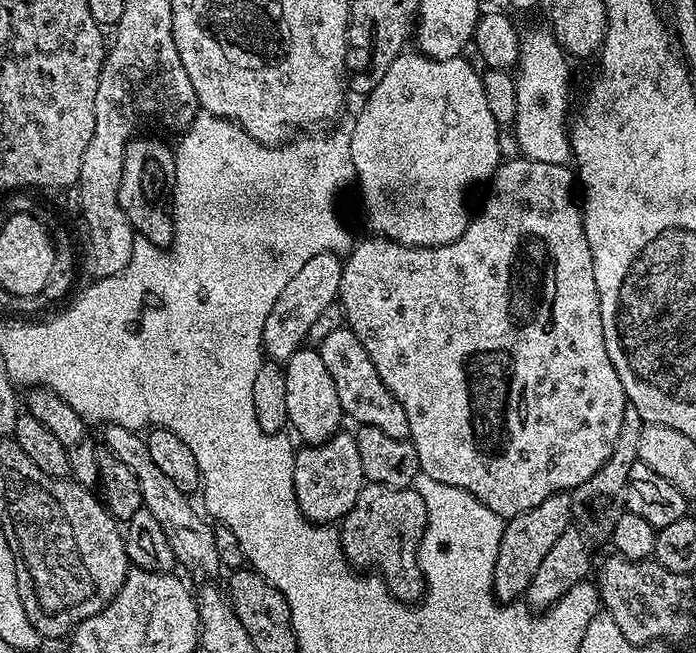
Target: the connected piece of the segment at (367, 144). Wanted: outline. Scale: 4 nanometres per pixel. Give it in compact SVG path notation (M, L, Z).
M416 50L405 51L386 70L386 74L374 86L374 90L363 101L364 109L356 116L356 125L350 128L350 158L356 171L355 179L360 180L360 192L364 195L364 208L368 211L368 224L375 235L396 241L397 244L406 244L410 248L437 248L443 244L452 244L466 230L470 219L468 212L468 195L479 184L487 185L502 163L500 156L500 133L502 128L496 124L494 115L486 102L486 93L483 89L483 75L472 69L472 64L464 60L463 55L450 58L446 61L432 60Z

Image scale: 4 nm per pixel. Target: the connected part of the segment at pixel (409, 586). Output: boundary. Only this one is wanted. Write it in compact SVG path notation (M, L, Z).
M365 483L358 494L358 502L354 502L339 525L340 545L349 564L360 570L375 570L396 599L412 602L422 592L416 551L420 549L420 539L427 521L426 502L422 502L422 494L418 494L415 487L391 488Z

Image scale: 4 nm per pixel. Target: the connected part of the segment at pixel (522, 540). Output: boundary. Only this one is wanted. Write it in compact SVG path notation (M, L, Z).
M568 492L554 494L546 498L546 502L538 502L538 506L511 517L505 523L502 542L498 546L498 562L494 562L492 588L496 591L497 600L516 602L527 593L538 565L546 559L554 542L562 538L562 534L572 523L572 497Z

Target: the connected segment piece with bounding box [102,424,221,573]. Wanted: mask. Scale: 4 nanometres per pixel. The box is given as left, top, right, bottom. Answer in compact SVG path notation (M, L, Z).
M117 424L107 425L103 431L103 447L112 452L118 462L126 462L126 466L130 466L130 471L134 473L134 478L138 478L138 490L142 490L144 507L150 514L154 514L154 518L158 518L162 530L166 530L166 538L172 544L172 553L176 555L176 564L185 564L192 572L219 573L221 566L218 550L214 546L213 525L203 515L200 517L185 492L178 490L178 486L174 486L174 482L162 474L161 468L154 463L154 458L150 458L147 439L139 431Z

